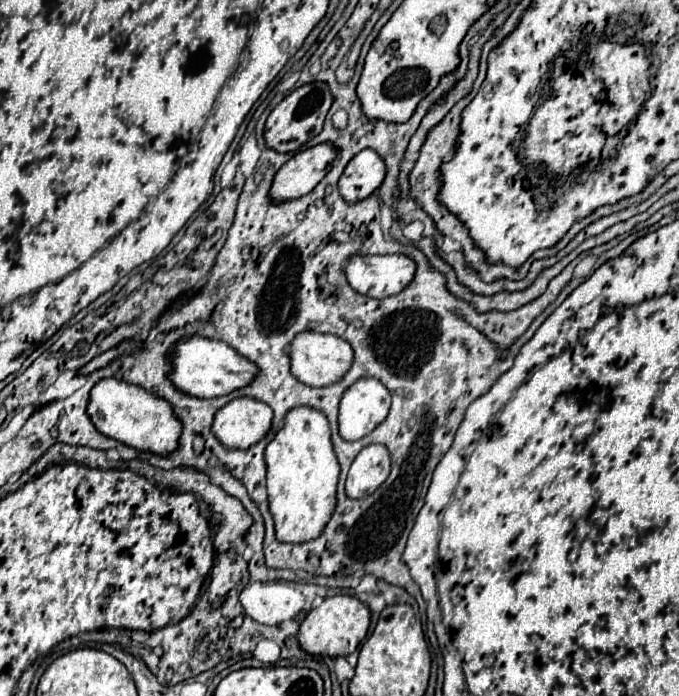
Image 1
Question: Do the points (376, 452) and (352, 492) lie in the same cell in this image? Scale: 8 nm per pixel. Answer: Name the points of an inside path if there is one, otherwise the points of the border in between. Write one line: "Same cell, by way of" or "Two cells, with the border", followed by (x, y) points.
Same cell, by way of (366, 458)

